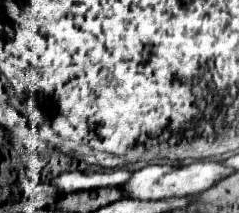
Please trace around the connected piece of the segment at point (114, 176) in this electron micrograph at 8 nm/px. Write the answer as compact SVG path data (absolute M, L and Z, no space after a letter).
M112 169L112 171L74 171L74 173L62 173L60 177L54 179L54 183L58 185L58 189L62 189L62 193L74 193L74 191L88 191L88 189L100 189L100 187L120 187L128 177L130 177L130 169Z

